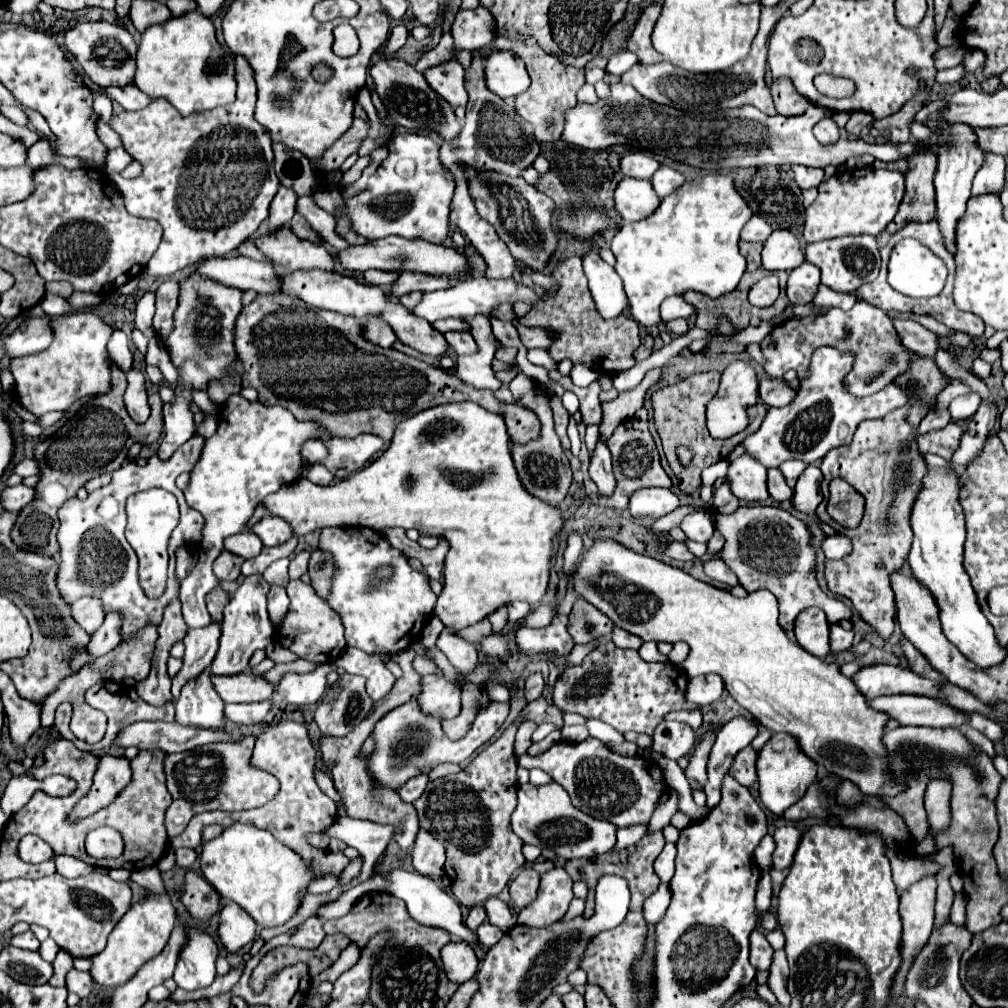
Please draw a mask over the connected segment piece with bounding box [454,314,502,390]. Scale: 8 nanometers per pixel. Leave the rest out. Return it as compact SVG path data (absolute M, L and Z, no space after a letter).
M482 314L464 318L472 326L472 336L478 342L478 352L470 356L458 356L454 374L464 382L474 388L488 388L488 390L498 390L502 382L494 376L492 370L492 358L496 352L496 338L490 328L490 320Z

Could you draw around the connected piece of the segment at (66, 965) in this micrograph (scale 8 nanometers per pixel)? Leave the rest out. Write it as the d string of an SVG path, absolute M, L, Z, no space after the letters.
M60 950L56 960L52 962L54 966L54 976L50 980L52 986L66 986L66 974L72 970L72 956L66 952L66 950Z

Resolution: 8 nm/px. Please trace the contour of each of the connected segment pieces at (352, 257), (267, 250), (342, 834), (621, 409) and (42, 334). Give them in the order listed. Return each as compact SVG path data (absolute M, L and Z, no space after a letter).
M388 236L376 242L368 242L366 246L350 246L348 250L338 252L338 262L346 270L354 272L366 272L368 268L378 270L412 270L412 272L430 272L430 274L462 274L470 268L470 262L464 254L458 254L452 248L446 248L442 244L430 244L424 240L406 240L400 236Z
M292 230L282 234L262 234L256 238L256 246L276 264L282 272L294 270L334 270L334 258L322 244L298 238Z
M338 816L328 826L326 836L342 840L344 844L356 848L364 859L360 875L346 886L345 892L361 884L371 876L378 856L386 850L388 842L394 838L392 826L374 824L370 820L352 820L348 816Z
M650 370L644 380L634 388L634 390L628 390L628 392L622 392L616 400L612 402L604 402L602 404L602 412L604 412L604 418L602 418L602 424L600 424L600 434L604 434L604 440L608 440L614 432L614 428L632 418L636 414L636 410L642 408L644 404L644 396L646 396L646 390L656 384L660 378L660 370Z
M48 316L24 320L12 334L2 340L4 356L22 358L42 352L52 342L52 332L48 330Z

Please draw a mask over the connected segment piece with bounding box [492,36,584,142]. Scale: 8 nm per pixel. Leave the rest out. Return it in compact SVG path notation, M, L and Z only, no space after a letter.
M496 36L492 44L496 50L512 50L514 54L518 54L524 60L528 74L532 78L528 92L522 94L520 98L516 98L516 112L526 122L532 124L534 136L538 140L542 140L542 142L560 140L560 130L564 124L564 110L568 110L568 106L576 104L576 92L584 84L584 70L576 70L576 68L560 64L556 58L552 58L550 54L540 50L540 46L532 38L524 40L524 42L508 42L506 38Z

